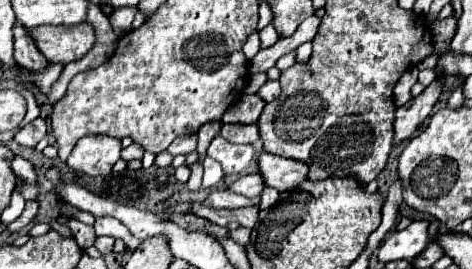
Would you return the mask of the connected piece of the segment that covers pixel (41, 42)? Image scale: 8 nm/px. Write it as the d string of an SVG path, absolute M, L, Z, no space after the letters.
M90 22L76 26L40 26L28 32L36 40L36 46L46 60L60 64L84 58L96 42L94 26Z

